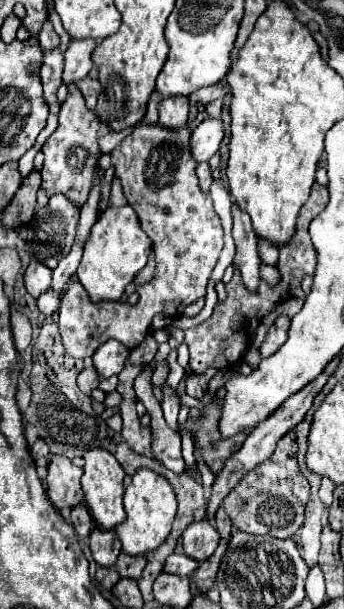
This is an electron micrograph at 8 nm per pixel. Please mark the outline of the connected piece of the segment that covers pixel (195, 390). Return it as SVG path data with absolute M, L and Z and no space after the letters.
M209 368L209 372L203 372L203 376L195 376L195 372L191 372L185 380L187 394L193 398L201 398L207 392L207 384L213 378L213 374L215 374L215 368Z

